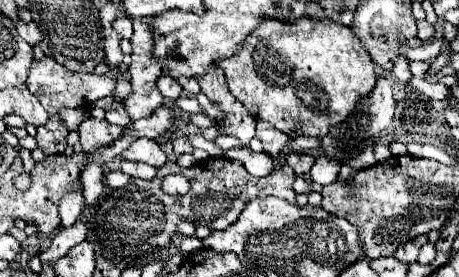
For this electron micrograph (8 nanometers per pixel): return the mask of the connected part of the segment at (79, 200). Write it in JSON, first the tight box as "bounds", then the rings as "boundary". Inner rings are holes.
{"bounds":[59,189,83,229],"boundary":[[[77,189],[73,193],[69,193],[67,197],[63,197],[61,205],[59,205],[59,213],[61,213],[61,227],[69,229],[71,225],[75,225],[77,217],[81,215],[83,209],[83,193]]]}

